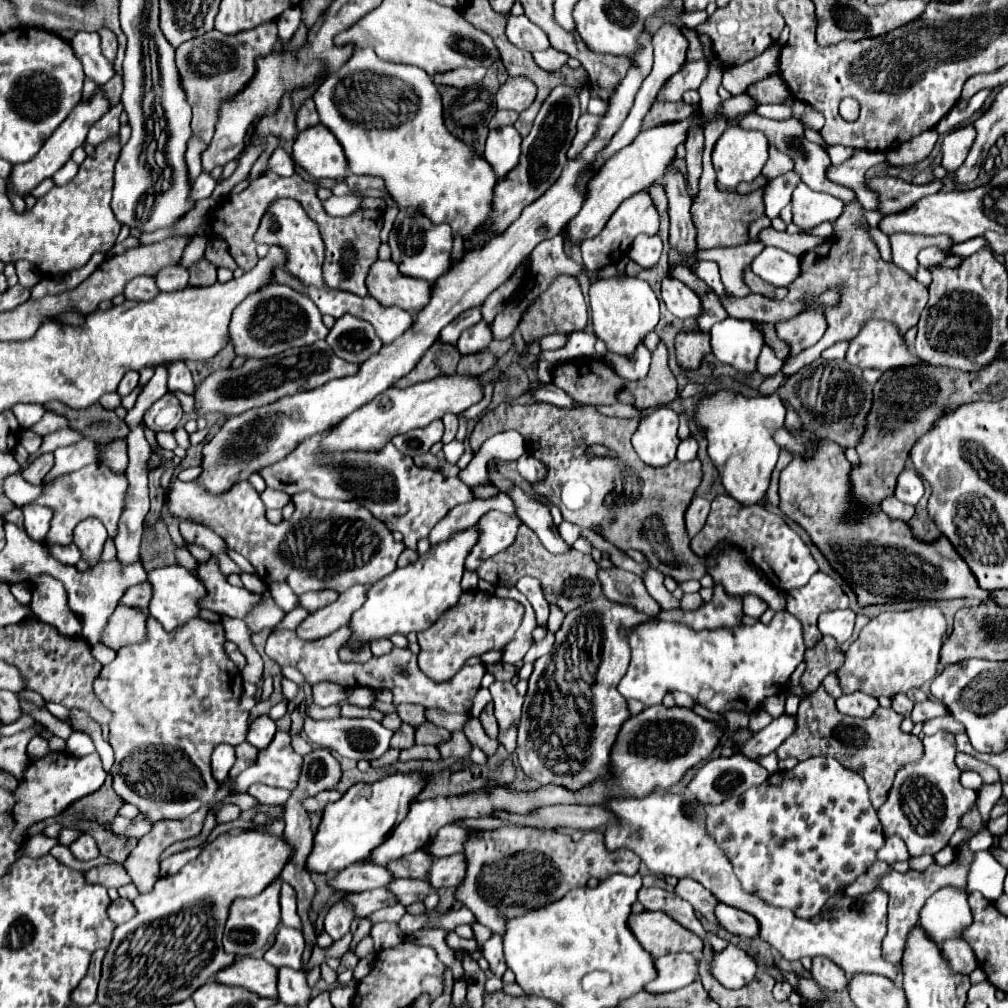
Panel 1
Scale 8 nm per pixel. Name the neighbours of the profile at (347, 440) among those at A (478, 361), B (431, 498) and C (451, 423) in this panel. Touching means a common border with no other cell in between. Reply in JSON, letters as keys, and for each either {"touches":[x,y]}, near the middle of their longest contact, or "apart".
{"A":{"touches":[466,374]},"B":{"touches":[349,451]},"C":{"touches":[450,412]}}

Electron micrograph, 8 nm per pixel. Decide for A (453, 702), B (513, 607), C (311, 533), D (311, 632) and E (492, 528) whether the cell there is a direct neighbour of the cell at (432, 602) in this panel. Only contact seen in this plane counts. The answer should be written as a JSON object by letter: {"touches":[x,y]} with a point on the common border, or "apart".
{"A":{"touches":[348,636]},"B":{"touches":[441,615]},"C":{"touches":[382,578]},"D":{"touches":[360,606]},"E":{"touches":[472,546]}}

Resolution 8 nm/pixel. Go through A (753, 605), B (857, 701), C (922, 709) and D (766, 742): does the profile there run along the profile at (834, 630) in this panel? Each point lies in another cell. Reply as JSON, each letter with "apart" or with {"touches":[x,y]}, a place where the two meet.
{"A":"apart","B":"apart","C":"apart","D":"apart"}

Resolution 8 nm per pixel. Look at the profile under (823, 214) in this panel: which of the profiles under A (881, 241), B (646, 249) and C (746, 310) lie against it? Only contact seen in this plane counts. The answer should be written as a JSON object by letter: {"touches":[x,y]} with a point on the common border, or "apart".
{"A":"apart","B":"apart","C":{"touches":[840,214]}}

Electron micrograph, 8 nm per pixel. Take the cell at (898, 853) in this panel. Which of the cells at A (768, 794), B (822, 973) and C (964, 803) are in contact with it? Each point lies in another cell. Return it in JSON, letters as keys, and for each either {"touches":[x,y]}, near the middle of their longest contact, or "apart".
{"A":{"touches":[880,847]},"B":"apart","C":{"touches":[903,842]}}

